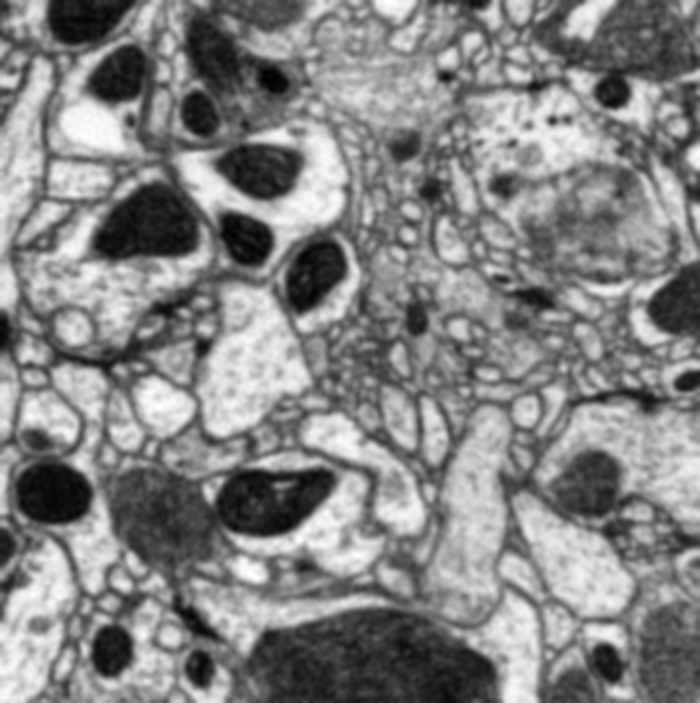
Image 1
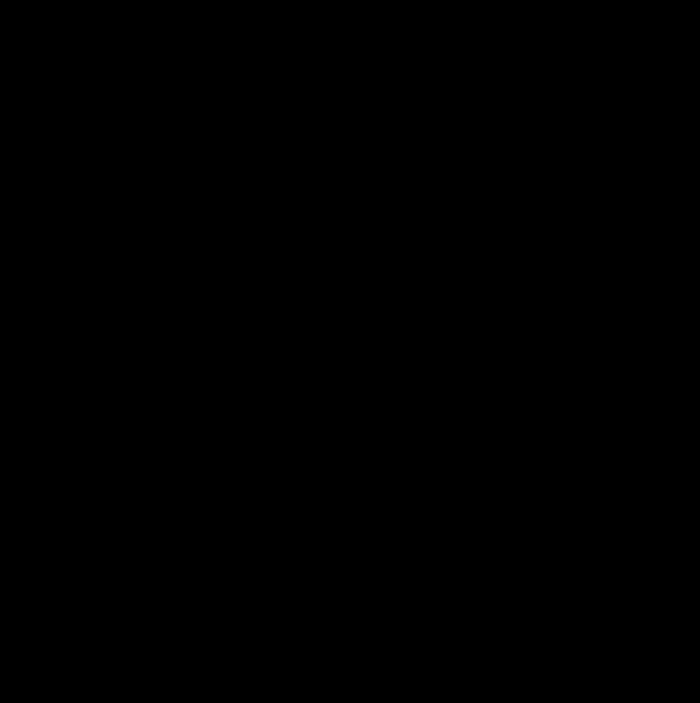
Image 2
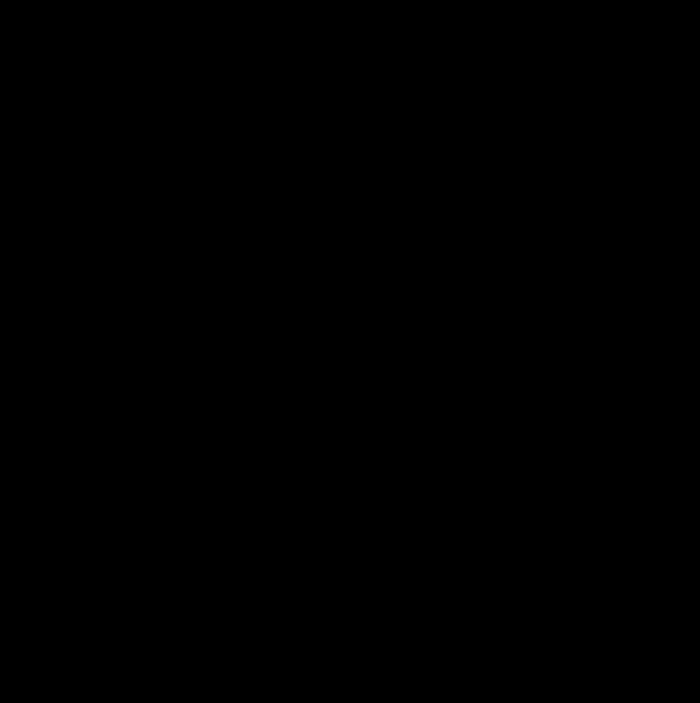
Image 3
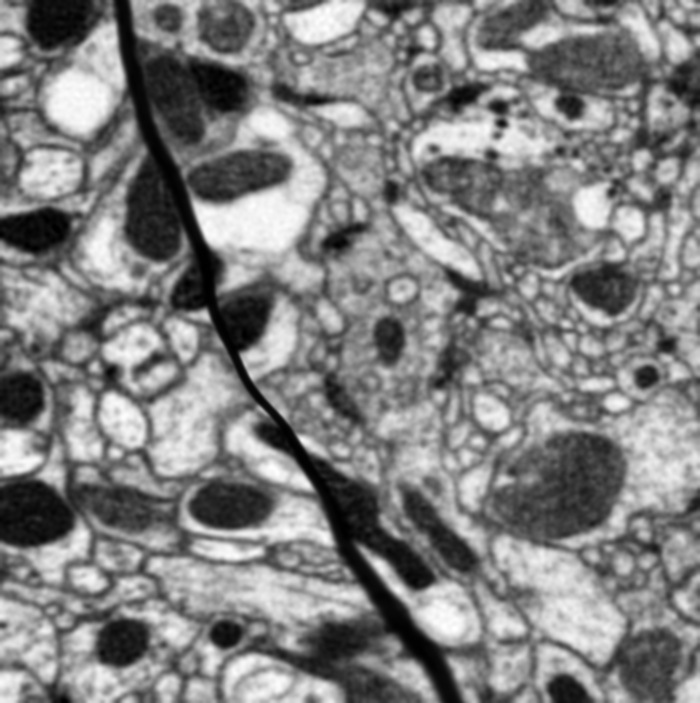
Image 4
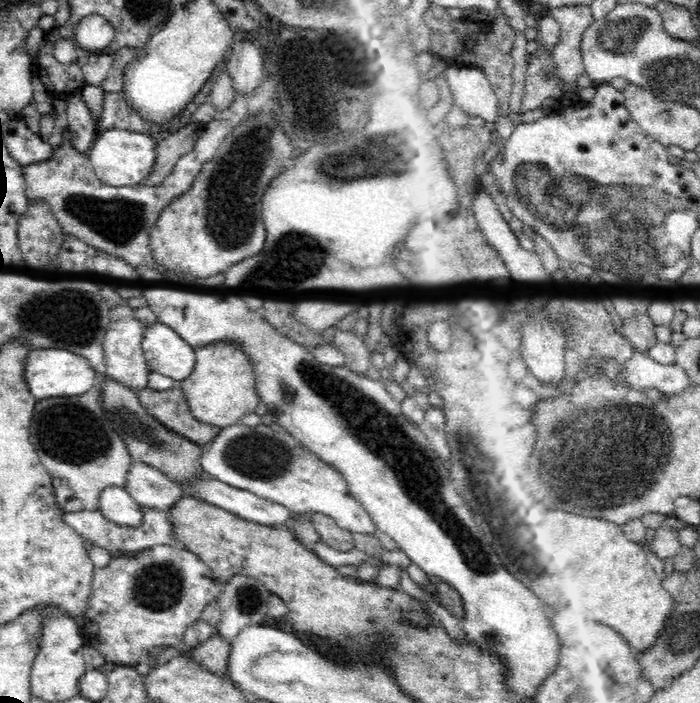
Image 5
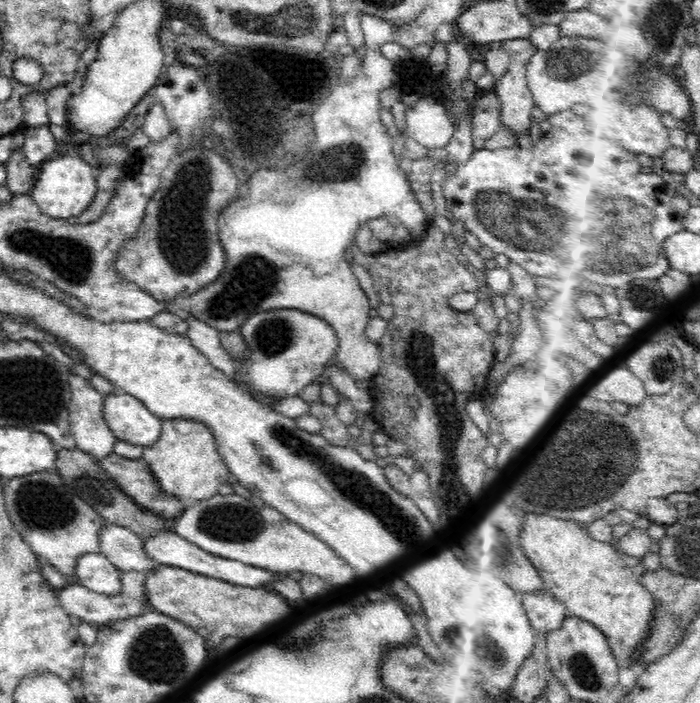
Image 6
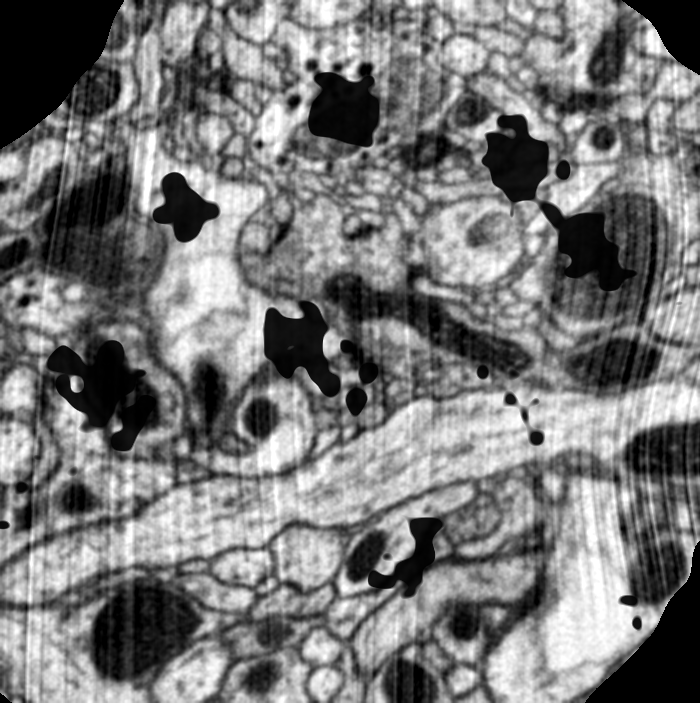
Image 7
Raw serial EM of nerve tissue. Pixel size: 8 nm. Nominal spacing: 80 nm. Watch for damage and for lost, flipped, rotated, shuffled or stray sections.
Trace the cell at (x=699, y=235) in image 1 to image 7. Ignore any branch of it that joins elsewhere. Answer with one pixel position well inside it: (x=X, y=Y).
(x=466, y=57)

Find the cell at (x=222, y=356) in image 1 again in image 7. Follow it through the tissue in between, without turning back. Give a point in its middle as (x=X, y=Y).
(x=308, y=559)

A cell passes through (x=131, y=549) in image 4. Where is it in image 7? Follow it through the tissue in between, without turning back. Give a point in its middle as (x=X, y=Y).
(x=318, y=647)

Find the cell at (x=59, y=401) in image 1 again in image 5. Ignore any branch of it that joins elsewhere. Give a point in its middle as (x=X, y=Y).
(x=47, y=373)

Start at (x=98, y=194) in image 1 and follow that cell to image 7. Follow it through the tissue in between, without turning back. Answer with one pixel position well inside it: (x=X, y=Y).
(x=12, y=446)

